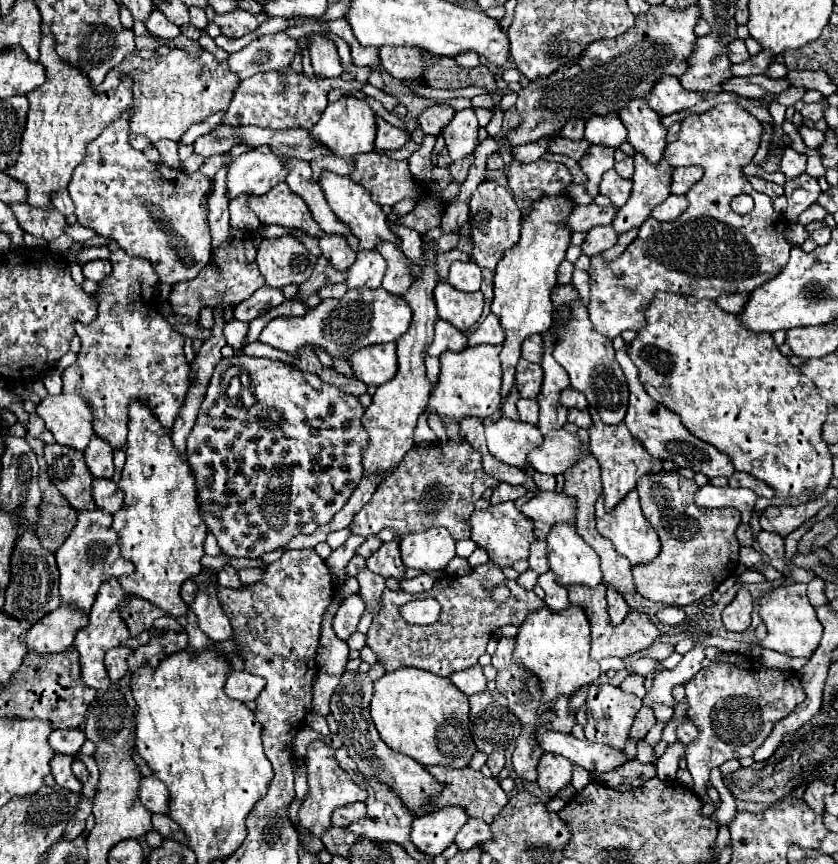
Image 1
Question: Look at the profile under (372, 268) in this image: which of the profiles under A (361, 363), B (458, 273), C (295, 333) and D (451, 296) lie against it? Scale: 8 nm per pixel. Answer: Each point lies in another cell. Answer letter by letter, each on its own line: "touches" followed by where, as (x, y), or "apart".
A: apart
B: apart
C: touches (365, 286)
D: apart

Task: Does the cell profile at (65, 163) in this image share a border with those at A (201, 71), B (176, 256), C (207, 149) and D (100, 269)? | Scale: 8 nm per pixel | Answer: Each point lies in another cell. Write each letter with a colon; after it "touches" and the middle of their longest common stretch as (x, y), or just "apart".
A: touches (117, 86)
B: touches (91, 141)
C: apart
D: apart

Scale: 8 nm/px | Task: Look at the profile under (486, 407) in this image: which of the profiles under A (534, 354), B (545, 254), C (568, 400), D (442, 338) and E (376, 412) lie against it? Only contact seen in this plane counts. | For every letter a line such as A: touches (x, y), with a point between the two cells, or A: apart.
A: apart
B: touches (501, 371)
C: apart
D: touches (453, 351)
E: touches (429, 398)

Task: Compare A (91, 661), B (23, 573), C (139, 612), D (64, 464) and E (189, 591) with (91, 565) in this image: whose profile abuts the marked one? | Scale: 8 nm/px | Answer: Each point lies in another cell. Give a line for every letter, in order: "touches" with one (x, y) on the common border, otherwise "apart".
A: touches (98, 589)
B: touches (58, 578)
C: apart
D: touches (87, 509)
E: apart

